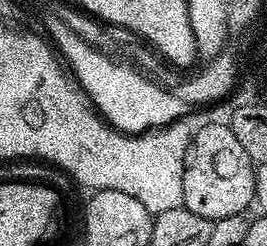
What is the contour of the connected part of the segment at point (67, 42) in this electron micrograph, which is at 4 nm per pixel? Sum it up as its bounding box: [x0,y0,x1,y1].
[49,16,187,135]

